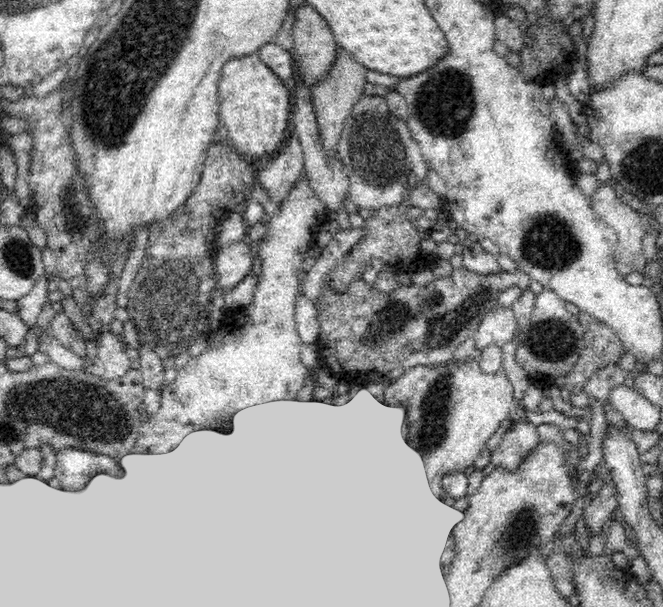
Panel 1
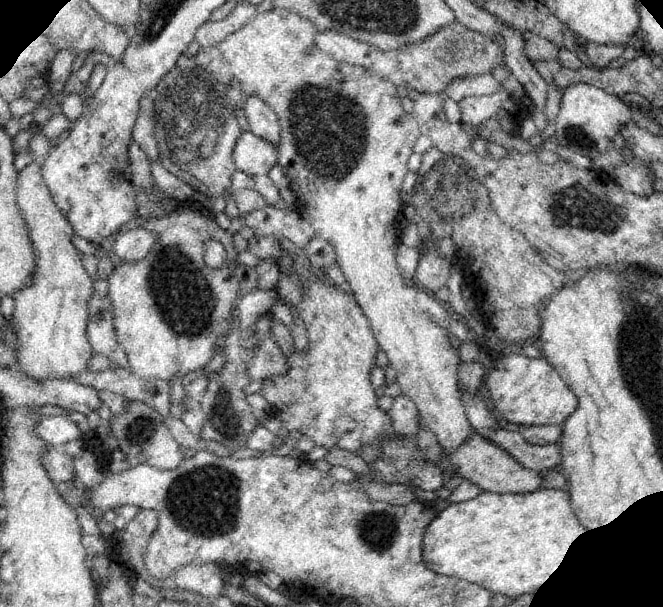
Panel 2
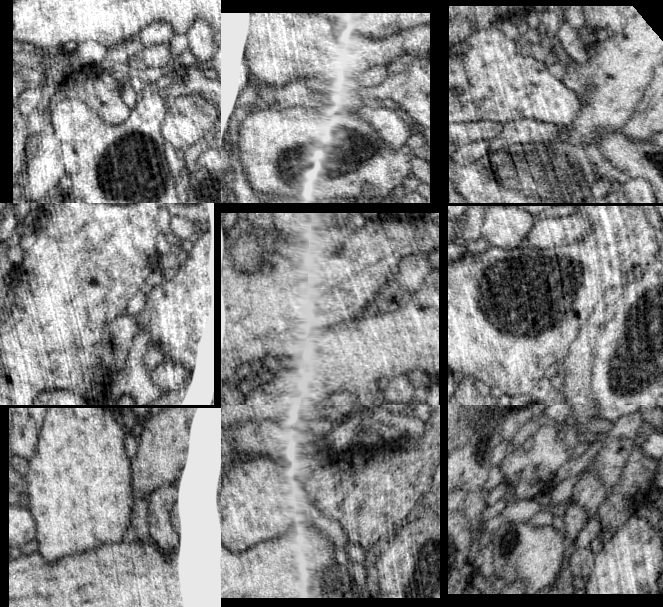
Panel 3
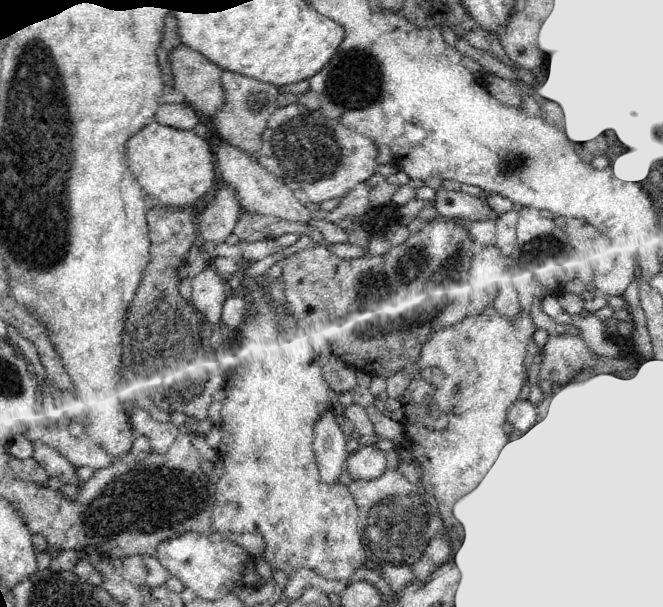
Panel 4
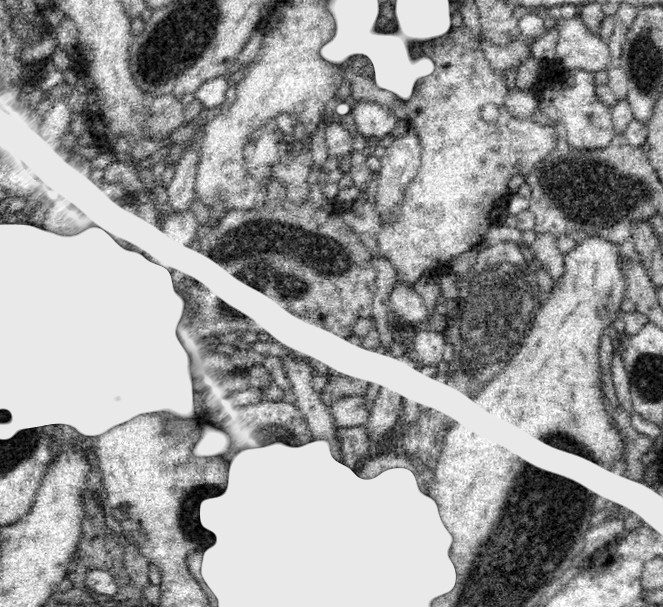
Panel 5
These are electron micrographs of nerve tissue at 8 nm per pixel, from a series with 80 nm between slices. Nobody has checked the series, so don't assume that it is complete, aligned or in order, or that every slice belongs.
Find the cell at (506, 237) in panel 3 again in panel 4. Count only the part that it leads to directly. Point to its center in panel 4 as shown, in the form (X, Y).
(369, 462)

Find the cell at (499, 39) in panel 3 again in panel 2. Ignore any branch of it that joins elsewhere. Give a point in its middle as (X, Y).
(86, 171)

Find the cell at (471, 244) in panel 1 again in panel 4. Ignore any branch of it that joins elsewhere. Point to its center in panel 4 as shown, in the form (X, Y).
(448, 203)

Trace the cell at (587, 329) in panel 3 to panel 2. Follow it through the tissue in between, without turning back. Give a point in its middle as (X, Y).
(429, 65)

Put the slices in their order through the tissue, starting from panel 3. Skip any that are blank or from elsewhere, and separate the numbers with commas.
3, 2, 1, 4, 5

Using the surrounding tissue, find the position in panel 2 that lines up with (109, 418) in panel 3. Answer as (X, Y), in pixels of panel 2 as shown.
(449, 511)

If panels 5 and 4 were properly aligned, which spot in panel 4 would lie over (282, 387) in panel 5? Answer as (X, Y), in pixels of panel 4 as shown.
(329, 213)

